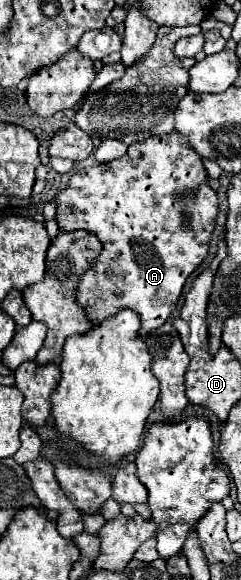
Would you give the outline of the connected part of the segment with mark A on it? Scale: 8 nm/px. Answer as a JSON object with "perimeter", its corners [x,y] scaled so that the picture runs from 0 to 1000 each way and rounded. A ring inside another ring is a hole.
{"perimeter":[[[743,228],[560,245],[535,252],[527,266],[485,276],[311,297],[286,310],[286,321],[253,328],[220,348],[237,355],[228,379],[253,400],[344,393],[394,403],[427,424],[419,438],[344,469],[320,490],[320,521],[353,534],[361,552],[402,562],[427,552],[477,545],[494,534],[535,531],[585,548],[585,579],[676,562],[734,528],[768,483],[859,445],[876,400],[892,397],[900,379],[900,334],[867,321],[842,272],[784,255],[784,245]],[[793,328],[809,328],[801,345],[734,341],[734,334],[776,334]]]}

